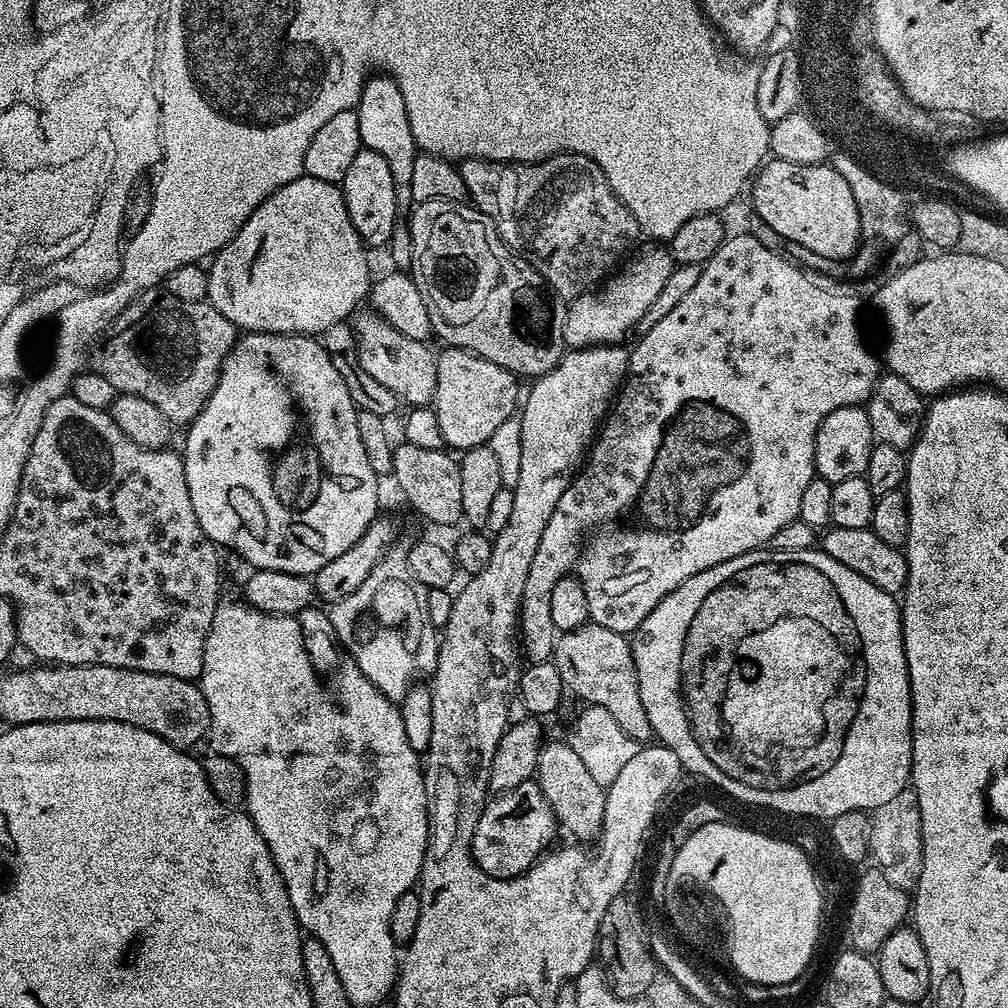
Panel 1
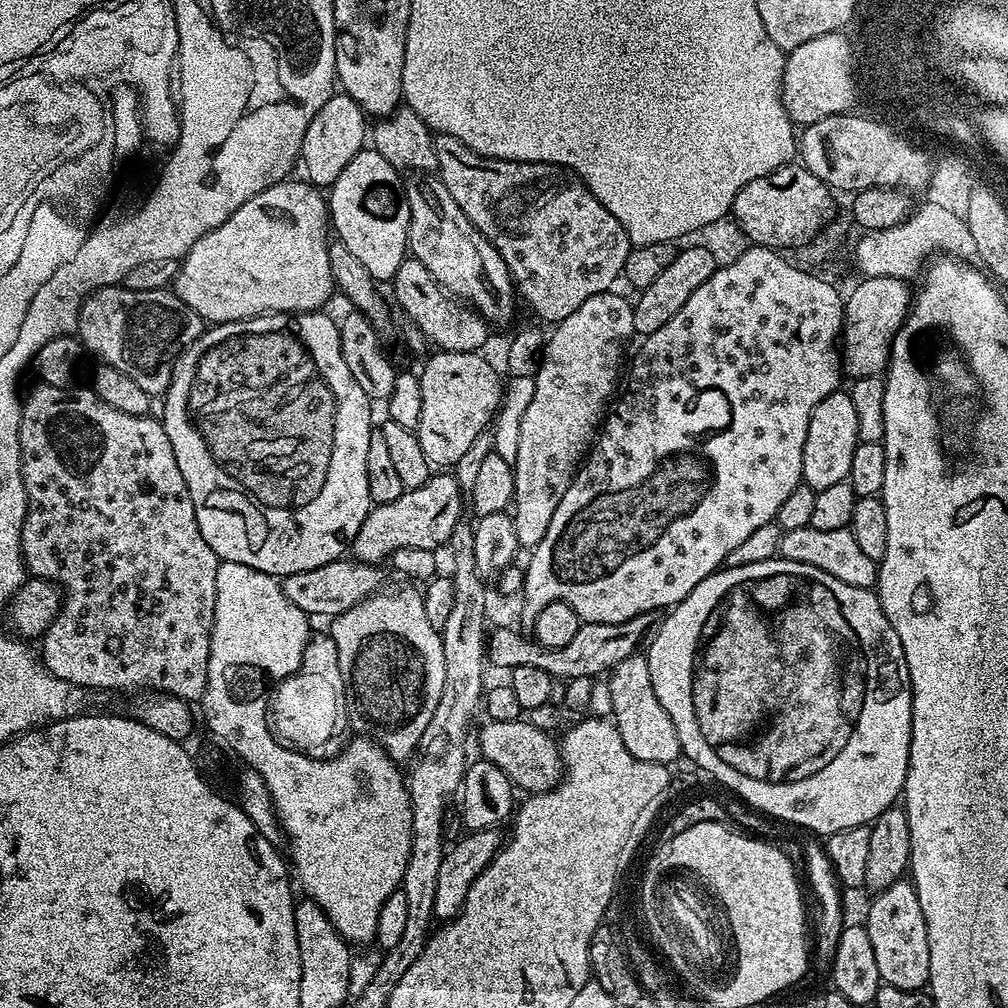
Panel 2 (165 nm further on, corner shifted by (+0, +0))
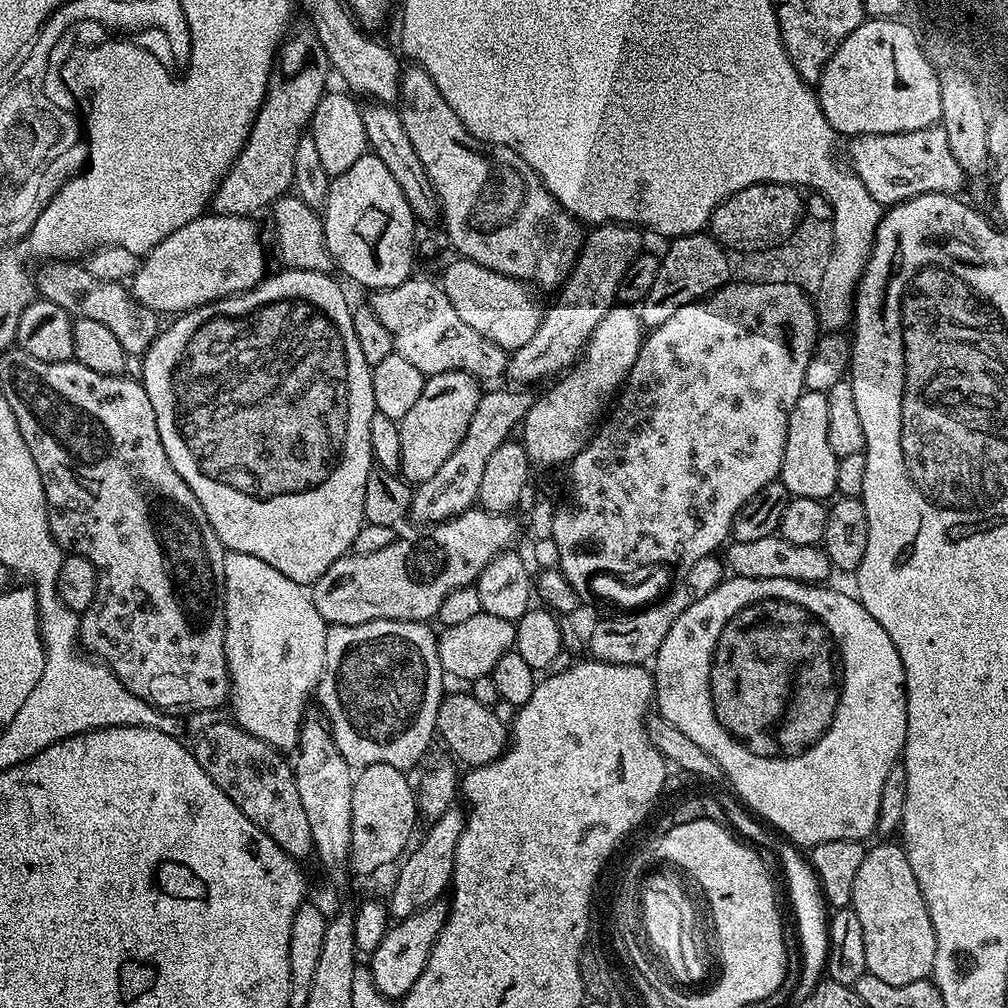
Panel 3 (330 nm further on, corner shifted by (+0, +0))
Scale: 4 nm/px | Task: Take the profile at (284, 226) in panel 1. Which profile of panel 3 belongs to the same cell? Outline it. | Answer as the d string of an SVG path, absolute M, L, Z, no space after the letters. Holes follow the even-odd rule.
M205 214L194 222L186 222L182 230L174 230L170 238L158 242L140 261L140 268L130 281L130 295L142 306L157 314L172 312L183 314L203 304L212 304L239 292L248 292L259 284L266 275L264 269L264 248L260 245L260 232L256 229L255 219L246 216L218 216Z

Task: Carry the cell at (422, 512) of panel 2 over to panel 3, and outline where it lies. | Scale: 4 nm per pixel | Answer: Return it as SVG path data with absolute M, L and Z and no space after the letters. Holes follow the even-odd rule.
M507 387L496 388L493 392L485 391L481 395L478 406L474 406L474 418L470 418L470 430L466 430L466 438L462 438L458 450L454 450L454 454L450 454L450 458L446 458L446 462L442 462L442 466L438 466L434 478L415 485L410 511L410 520L413 520L414 523L424 524L423 526L441 524L443 520L449 520L458 514L467 512L477 503L476 495L478 494L478 486L482 483L482 469L486 467L490 454L494 454L494 450L498 450L498 446L502 446L504 441L513 435L512 431L515 428L517 431L518 425L530 410L534 399L533 393L528 393L531 391L525 390L523 387Z

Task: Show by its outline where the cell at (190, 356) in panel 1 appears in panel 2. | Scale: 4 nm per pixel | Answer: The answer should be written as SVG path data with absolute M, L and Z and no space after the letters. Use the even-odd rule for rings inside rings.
M115 286L111 288L98 288L95 292L89 294L89 296L84 297L84 301L80 307L80 317L78 318L76 332L78 333L80 343L84 345L85 349L87 349L91 355L93 352L93 354L97 356L95 358L97 361L114 366L118 370L122 370L122 374L126 374L134 382L138 382L138 386L142 386L142 390L146 390L149 396L160 398L163 397L164 393L168 391L168 387L172 384L172 370L180 353L204 333L205 327L206 321L204 321L197 312L190 310L190 306L186 306L186 302L179 300L178 297L176 297L175 291L162 288L158 290L130 290L123 286Z

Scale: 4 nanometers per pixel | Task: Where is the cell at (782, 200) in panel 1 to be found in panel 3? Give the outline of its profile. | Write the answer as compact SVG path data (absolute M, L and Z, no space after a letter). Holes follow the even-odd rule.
M755 184L738 190L714 210L710 221L710 235L721 248L733 253L745 247L764 247L787 236L794 224L802 221L802 196L791 184Z

